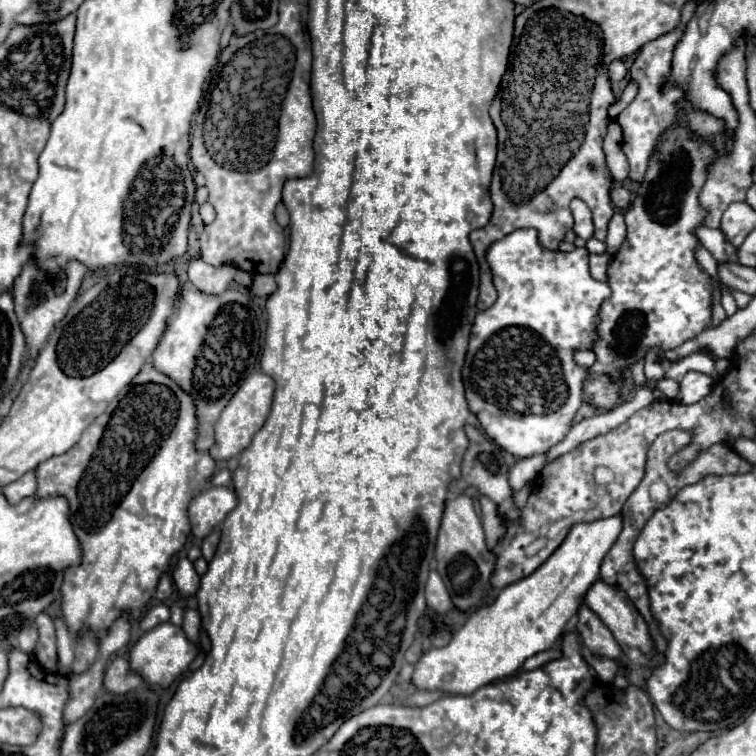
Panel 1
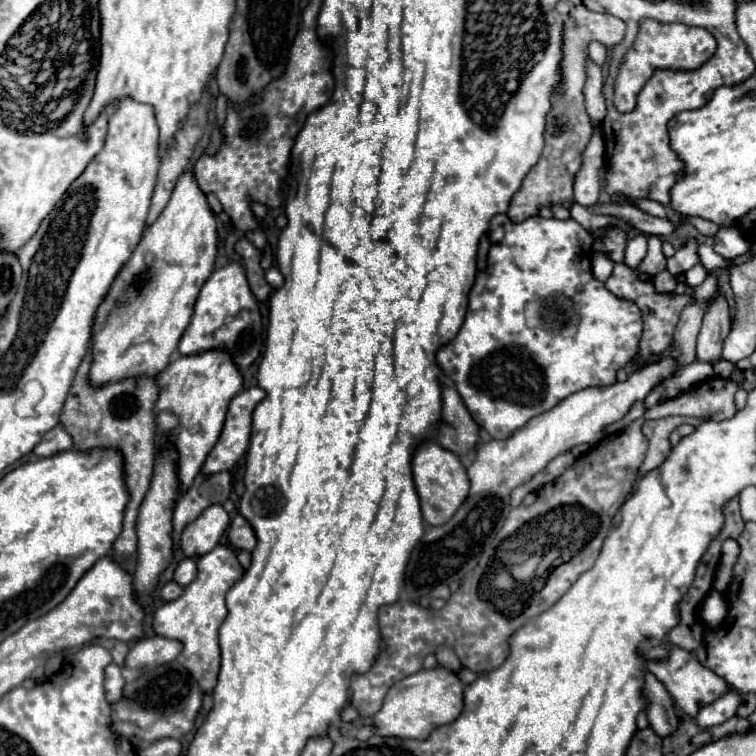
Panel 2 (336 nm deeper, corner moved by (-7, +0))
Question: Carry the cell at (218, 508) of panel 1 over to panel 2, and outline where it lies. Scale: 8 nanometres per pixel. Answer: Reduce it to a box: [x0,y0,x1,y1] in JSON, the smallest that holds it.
[181,505,229,559]

